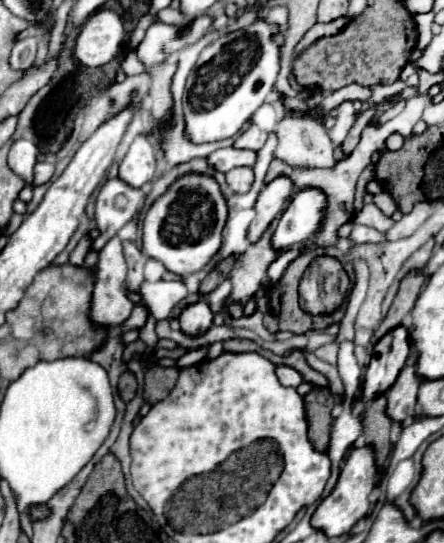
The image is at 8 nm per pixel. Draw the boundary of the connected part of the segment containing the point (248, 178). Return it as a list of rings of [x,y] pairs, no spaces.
[[[232,168],[226,174],[226,182],[234,192],[244,194],[250,190],[250,186],[254,182],[254,172],[252,172],[252,168]]]

